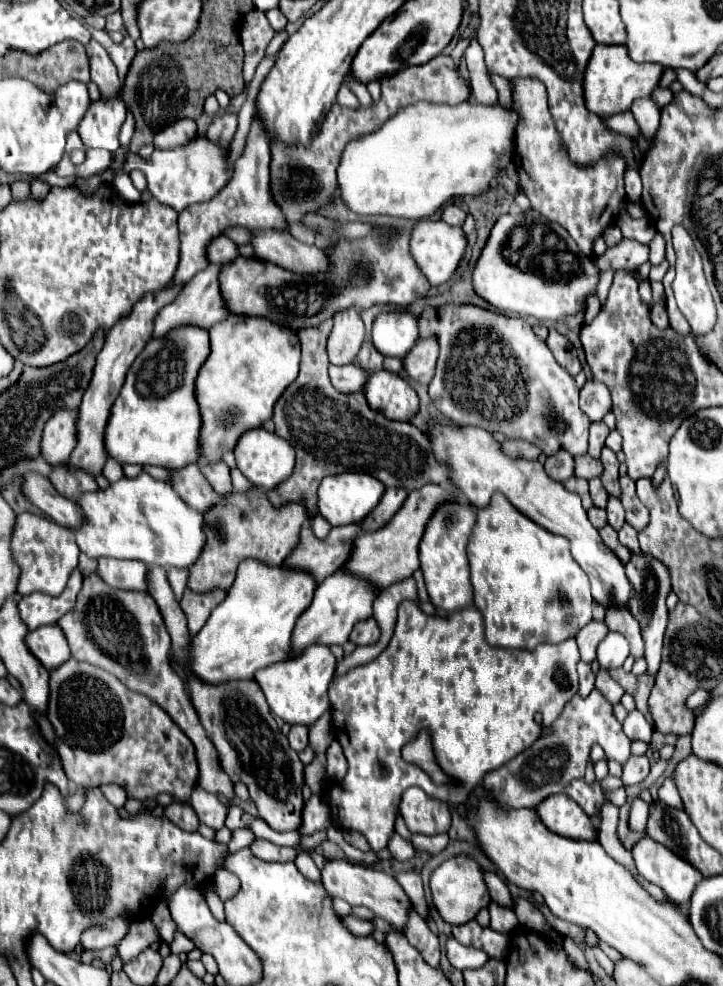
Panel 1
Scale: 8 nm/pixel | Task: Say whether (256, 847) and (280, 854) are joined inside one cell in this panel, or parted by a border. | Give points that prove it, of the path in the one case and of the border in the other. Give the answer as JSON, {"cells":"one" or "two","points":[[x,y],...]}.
{"cells":"one","points":[[268,851]]}

